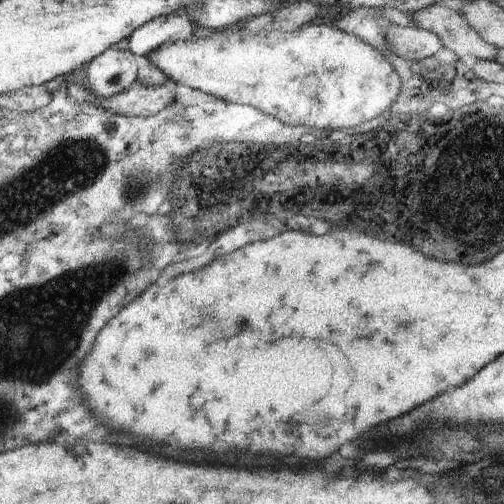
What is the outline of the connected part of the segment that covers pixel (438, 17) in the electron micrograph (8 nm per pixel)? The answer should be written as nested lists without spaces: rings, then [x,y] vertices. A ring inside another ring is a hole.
[[[431,4],[407,14],[415,28],[436,34],[442,47],[452,52],[455,58],[473,56],[476,60],[493,61],[496,47],[487,44],[463,20],[458,10]]]

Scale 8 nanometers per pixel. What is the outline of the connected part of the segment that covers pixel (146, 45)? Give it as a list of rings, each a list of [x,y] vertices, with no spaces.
[[[179,8],[179,12],[155,18],[151,22],[137,28],[128,38],[128,50],[131,50],[141,61],[161,48],[165,42],[179,42],[195,38],[195,22]]]

